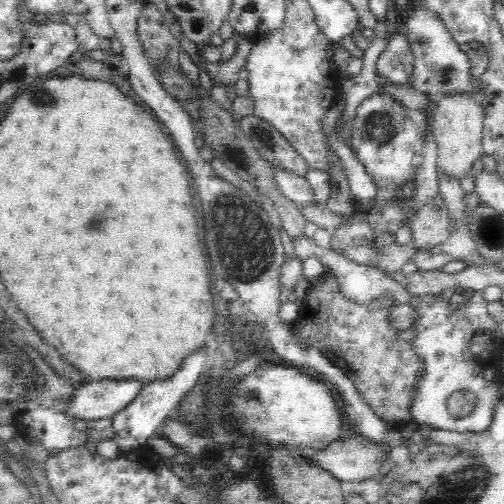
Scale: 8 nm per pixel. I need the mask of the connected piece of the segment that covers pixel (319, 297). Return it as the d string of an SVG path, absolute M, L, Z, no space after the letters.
M327 268L299 301L301 308L292 326L295 337L344 369L358 394L380 420L401 427L410 424L413 421L410 406L424 374L424 363L414 345L400 338L399 330L390 324L394 301L390 297L369 303L352 301L342 295L336 274Z

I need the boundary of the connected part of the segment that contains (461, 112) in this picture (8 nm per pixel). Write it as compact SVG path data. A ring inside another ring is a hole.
M444 94L438 97L431 124L437 148L437 173L452 177L458 183L464 176L472 174L472 165L483 153L484 119L485 112L482 105L474 102L467 94Z

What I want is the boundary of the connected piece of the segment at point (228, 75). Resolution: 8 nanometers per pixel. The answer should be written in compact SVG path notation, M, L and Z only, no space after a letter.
M240 37L234 55L230 60L223 63L210 64L205 62L206 72L211 80L218 80L224 84L226 91L232 91L236 82L240 79L240 72L245 68L248 55L250 54L253 42L248 37Z

